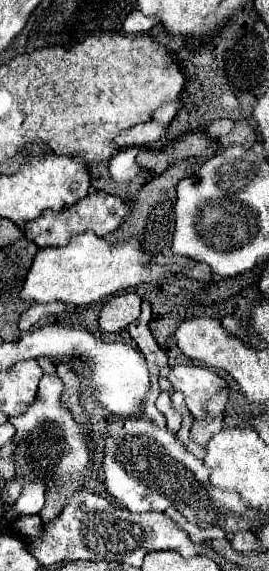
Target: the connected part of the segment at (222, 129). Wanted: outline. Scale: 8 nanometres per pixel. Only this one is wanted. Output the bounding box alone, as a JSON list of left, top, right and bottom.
[206,119,234,141]

